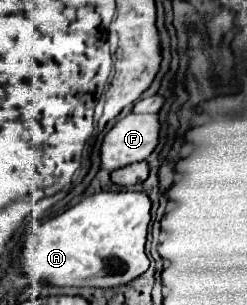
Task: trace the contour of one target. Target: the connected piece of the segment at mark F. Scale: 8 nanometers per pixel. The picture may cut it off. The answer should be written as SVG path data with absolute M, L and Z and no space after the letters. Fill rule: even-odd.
M129 114L103 138L101 166L117 170L145 160L159 144L159 114Z

